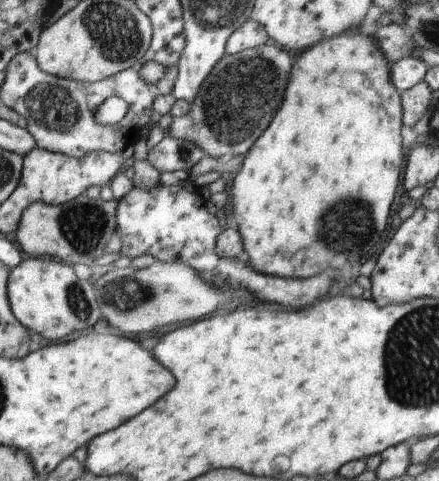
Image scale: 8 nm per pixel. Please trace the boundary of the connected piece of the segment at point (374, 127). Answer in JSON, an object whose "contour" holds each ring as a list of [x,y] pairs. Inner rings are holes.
{"contour":[[[352,28],[338,36],[318,42],[300,56],[300,60],[294,64],[282,110],[250,148],[250,152],[243,158],[240,171],[234,175],[231,197],[233,214],[242,236],[243,254],[247,256],[250,268],[254,268],[256,272],[280,278],[310,278],[318,272],[334,272],[334,268],[346,268],[346,264],[354,264],[354,260],[362,260],[362,256],[366,256],[367,252],[374,252],[374,244],[378,244],[379,237],[386,228],[390,204],[394,200],[396,186],[402,174],[404,154],[400,128],[403,126],[403,110],[400,92],[390,78],[390,63],[378,48],[372,34],[361,33],[359,29]]]}

